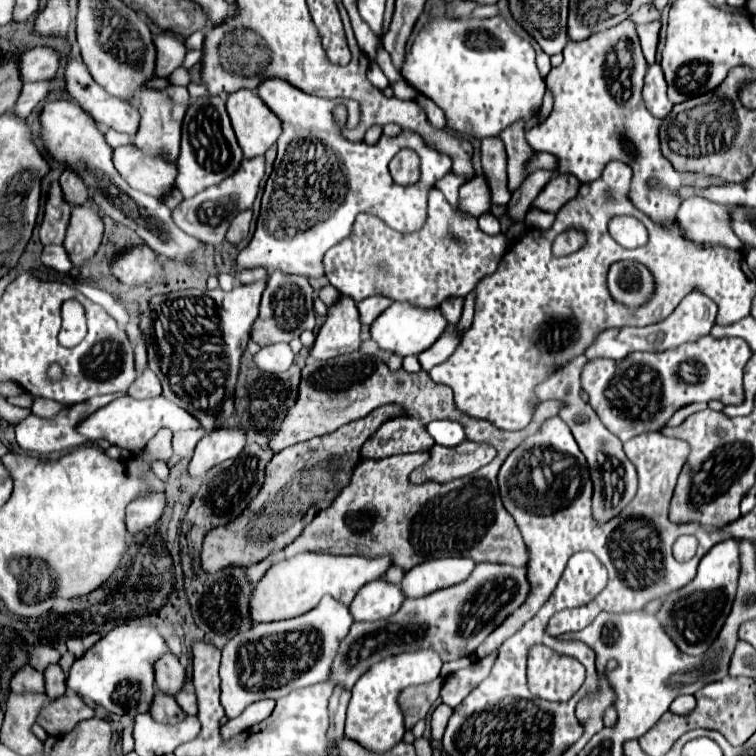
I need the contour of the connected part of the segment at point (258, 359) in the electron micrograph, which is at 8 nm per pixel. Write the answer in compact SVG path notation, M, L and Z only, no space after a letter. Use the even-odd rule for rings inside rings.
M275 343L275 345L263 347L253 359L257 367L267 373L283 373L293 365L295 353L291 351L289 343Z

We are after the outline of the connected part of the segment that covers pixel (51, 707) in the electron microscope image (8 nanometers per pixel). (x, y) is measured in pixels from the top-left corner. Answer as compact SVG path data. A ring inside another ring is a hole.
M69 691L63 697L59 697L57 701L45 705L41 709L41 713L37 715L37 723L49 735L63 737L69 731L73 731L73 727L77 723L81 723L83 719L91 719L91 717L95 717L95 711L91 707L87 707L79 695Z

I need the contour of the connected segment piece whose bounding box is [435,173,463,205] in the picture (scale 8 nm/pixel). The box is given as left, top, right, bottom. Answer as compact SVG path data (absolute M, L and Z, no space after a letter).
M447 173L447 177L443 177L443 179L439 179L435 183L435 187L445 195L445 199L451 205L457 205L457 191L459 191L461 185L463 185L463 179L457 177L457 175L453 175L453 173Z

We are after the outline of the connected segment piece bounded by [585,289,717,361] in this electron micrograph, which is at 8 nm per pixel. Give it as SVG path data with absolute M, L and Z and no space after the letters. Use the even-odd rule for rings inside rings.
M695 289L679 303L679 307L671 313L671 317L667 317L667 321L661 321L657 325L647 325L647 327L623 327L623 329L603 331L595 339L593 347L587 349L585 357L587 359L605 357L605 359L619 361L633 351L665 351L665 349L681 347L685 343L695 343L701 337L709 335L709 331L715 323L715 315L717 315L717 305L711 299L707 299L707 295L699 293L699 289Z

